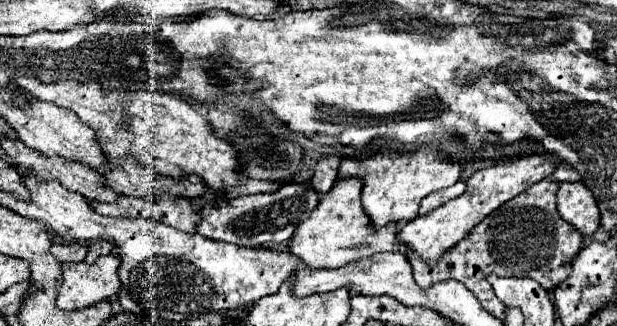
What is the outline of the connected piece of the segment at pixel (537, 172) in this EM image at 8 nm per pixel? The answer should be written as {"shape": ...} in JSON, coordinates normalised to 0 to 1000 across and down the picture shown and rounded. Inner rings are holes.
{"shape":[[[857,475],[857,482],[841,482],[822,500],[802,500],[789,518],[780,518],[767,531],[757,555],[757,580],[747,604],[728,617],[724,629],[699,647],[689,666],[676,666],[663,678],[650,709],[647,733],[650,745],[669,758],[669,770],[679,776],[686,801],[708,801],[715,776],[721,776],[728,758],[734,758],[741,739],[747,739],[780,672],[786,672],[796,647],[822,623],[825,610],[838,604],[848,592],[854,574],[880,555],[903,518],[903,494],[890,475]]]}

